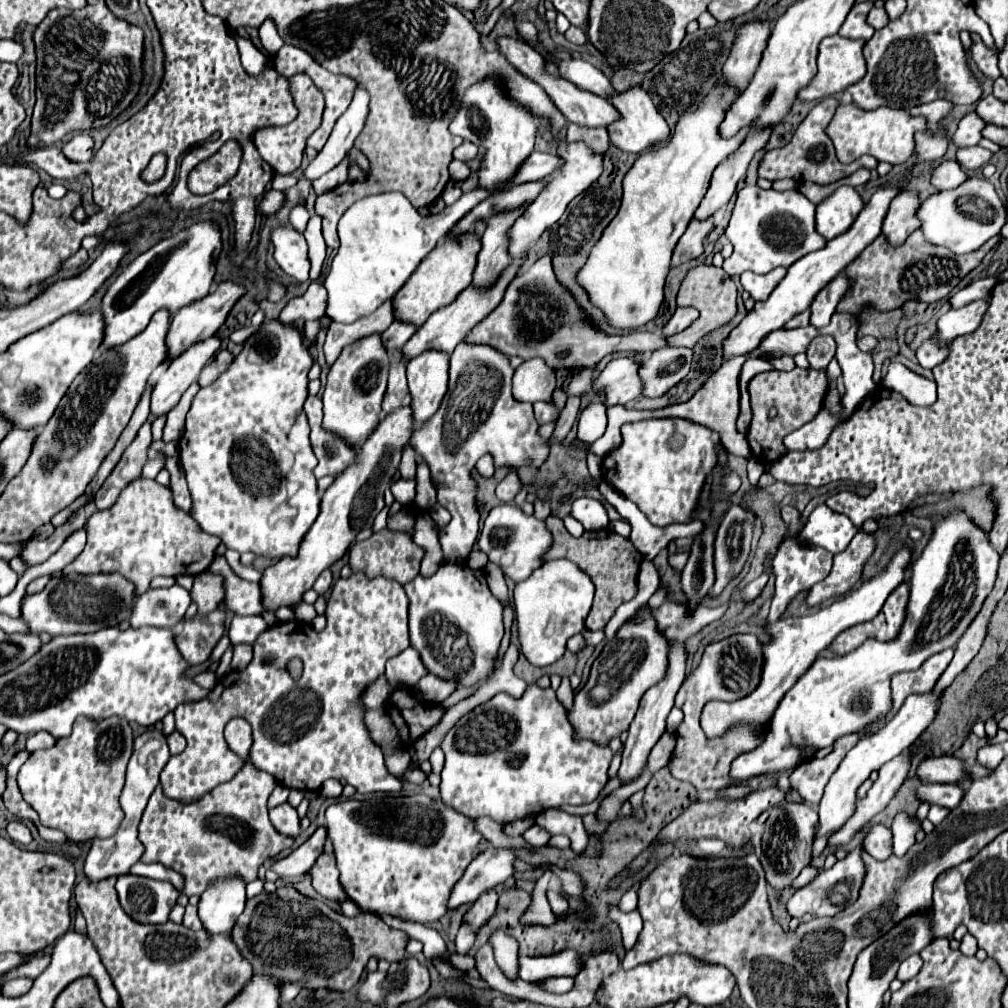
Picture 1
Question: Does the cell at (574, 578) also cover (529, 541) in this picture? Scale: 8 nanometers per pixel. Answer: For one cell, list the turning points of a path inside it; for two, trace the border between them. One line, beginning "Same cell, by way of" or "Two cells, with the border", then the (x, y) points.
Two cells, with the border (516, 583), (519, 583), (520, 581), (527, 579), (536, 569), (539, 569), (545, 563), (545, 560)

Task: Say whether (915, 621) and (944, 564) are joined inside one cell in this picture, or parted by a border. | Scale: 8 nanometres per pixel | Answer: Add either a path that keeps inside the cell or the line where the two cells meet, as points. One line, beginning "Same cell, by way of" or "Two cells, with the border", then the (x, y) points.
Same cell, by way of (927, 593)

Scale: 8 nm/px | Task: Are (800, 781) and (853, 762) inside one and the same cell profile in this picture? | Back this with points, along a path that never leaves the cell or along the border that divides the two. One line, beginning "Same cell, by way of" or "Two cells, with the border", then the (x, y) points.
Two cells, with the border (818, 807), (830, 777), (840, 766), (848, 751), (859, 742), (862, 735)

